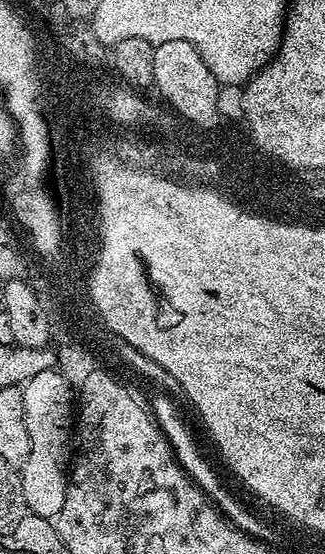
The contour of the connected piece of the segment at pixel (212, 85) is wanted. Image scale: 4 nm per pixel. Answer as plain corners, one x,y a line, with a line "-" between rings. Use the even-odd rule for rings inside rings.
183,39
163,42
153,49
155,58
153,84
155,89
167,100
168,104
187,121
206,130
221,118
219,112
219,91
221,85
201,56
201,52

